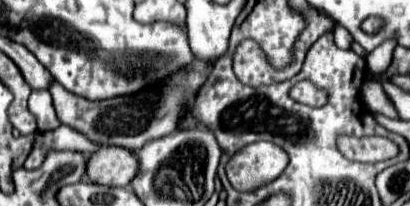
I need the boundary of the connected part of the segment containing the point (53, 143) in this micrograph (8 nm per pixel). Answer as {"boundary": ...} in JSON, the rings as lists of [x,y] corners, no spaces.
{"boundary":[[[59,125],[53,131],[35,131],[33,149],[25,161],[25,169],[41,167],[47,157],[47,149],[71,149],[81,153],[93,153],[97,145],[67,125]]]}

